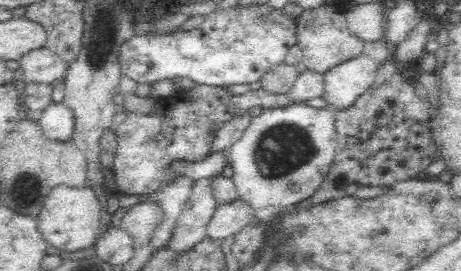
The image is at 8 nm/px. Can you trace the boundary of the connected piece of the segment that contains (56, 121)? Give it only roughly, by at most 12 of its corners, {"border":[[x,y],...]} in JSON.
{"border":[[51,103],[37,123],[47,140],[72,142],[76,120],[65,103]]}

